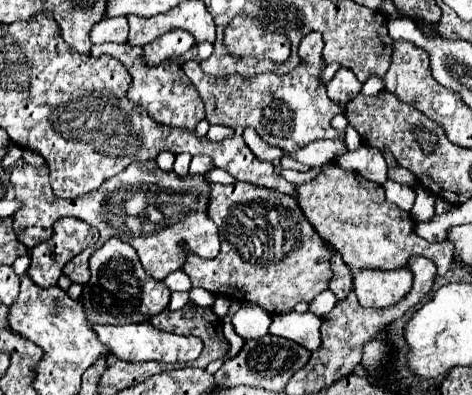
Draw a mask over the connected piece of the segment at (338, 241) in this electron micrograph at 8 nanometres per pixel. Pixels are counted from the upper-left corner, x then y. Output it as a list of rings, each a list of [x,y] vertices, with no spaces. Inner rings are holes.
[[[335,160],[323,164],[321,172],[311,182],[297,184],[295,196],[315,230],[325,238],[325,242],[341,252],[343,262],[351,266],[351,270],[403,268],[407,266],[407,258],[413,254],[431,258],[437,264],[439,276],[443,276],[451,266],[451,242],[429,242],[417,236],[413,218],[385,200],[385,190],[381,184],[365,180],[355,170],[343,170]]]

